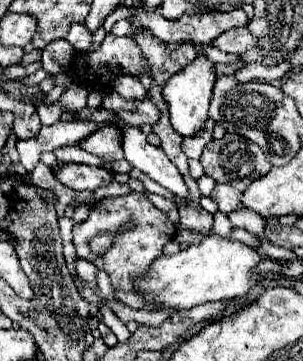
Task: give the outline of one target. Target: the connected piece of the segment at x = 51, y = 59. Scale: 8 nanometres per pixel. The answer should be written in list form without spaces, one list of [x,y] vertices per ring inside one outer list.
[[[66,40],[50,42],[50,44],[42,50],[42,68],[44,68],[48,74],[68,72],[70,66],[72,66],[74,56],[76,56],[76,50],[74,50],[72,44],[68,44]]]

